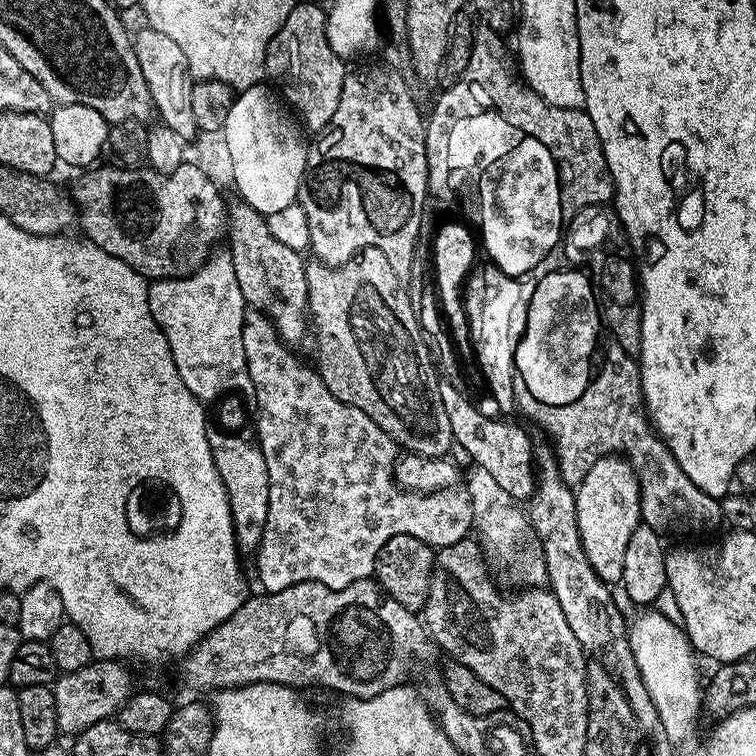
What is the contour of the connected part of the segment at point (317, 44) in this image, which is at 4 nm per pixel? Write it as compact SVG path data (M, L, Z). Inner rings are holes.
M297 3L278 34L274 34L264 59L267 75L273 76L284 87L282 96L291 111L309 133L315 134L323 133L334 118L346 75L345 61L331 49L327 40L327 20L328 12L324 8L322 10L316 4Z

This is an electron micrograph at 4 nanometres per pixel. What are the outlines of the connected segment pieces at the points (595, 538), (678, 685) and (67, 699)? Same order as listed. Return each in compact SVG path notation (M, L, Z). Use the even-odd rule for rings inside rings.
M623 455L603 456L574 488L578 533L582 549L598 579L609 586L620 584L622 565L626 562L626 546L630 534L642 523L640 518L640 484Z
M656 610L645 611L648 612L645 616L640 616L636 621L631 621L628 629L629 644L637 662L642 682L645 683L650 698L654 700L658 716L666 728L667 737L675 746L681 746L687 740L695 738L696 727L700 724L700 716L702 717L702 680L700 684L700 676L696 673L697 657L694 655L692 645L688 643L688 635L684 633L683 627L673 617L672 621L670 617L652 611Z
M93 659L82 670L63 673L51 685L54 704L57 707L57 726L61 733L75 734L94 726L98 722L115 717L120 707L134 691L132 676L118 660Z

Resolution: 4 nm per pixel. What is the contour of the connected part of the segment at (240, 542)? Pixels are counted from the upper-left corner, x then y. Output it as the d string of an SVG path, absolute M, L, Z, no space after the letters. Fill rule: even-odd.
M212 436L212 448L214 448L212 464L218 469L230 502L237 547L241 553L255 553L260 546L266 524L264 516L266 514L266 465L262 462L262 452L257 445L250 446L242 438L228 440L220 436Z

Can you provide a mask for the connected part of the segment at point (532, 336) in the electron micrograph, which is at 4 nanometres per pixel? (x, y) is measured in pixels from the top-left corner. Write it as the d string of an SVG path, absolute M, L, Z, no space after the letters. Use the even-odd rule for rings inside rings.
M558 268L536 282L538 284L532 292L526 312L522 340L515 345L514 353L515 371L527 390L526 394L540 403L554 406L569 405L585 393L594 370L592 356L598 334L602 332L602 321L591 277L580 270L565 269Z

